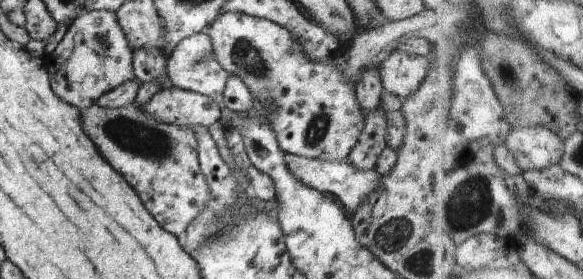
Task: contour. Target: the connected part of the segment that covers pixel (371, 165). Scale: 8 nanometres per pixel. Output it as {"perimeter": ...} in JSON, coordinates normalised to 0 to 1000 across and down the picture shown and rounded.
{"perimeter":[[[657,394],[633,401],[612,516],[599,548],[595,581],[612,609],[631,613],[645,602],[647,566],[664,516],[664,419]]]}

